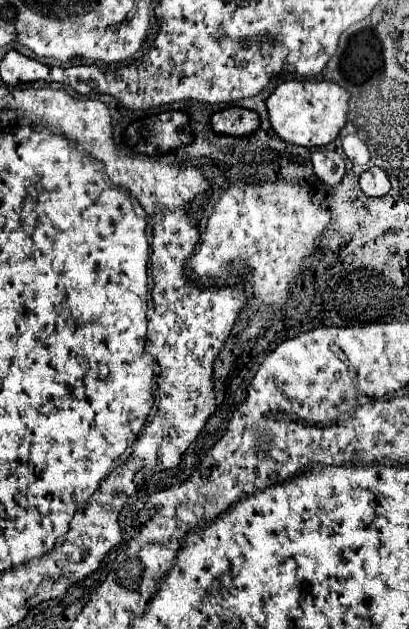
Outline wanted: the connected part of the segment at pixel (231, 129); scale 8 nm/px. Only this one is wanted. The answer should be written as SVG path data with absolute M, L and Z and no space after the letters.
M229 106L211 116L211 128L217 134L227 136L247 136L259 128L259 116L247 108Z

